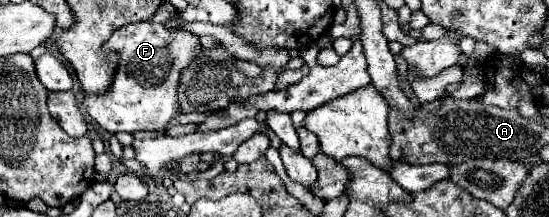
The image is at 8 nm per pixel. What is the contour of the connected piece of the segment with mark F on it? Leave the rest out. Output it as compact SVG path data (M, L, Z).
M136 22L114 30L106 42L106 50L120 54L120 64L110 90L102 96L84 94L88 114L108 132L166 132L170 122L182 114L178 102L178 84L182 70L202 56L202 46L196 34L168 30L156 22Z

